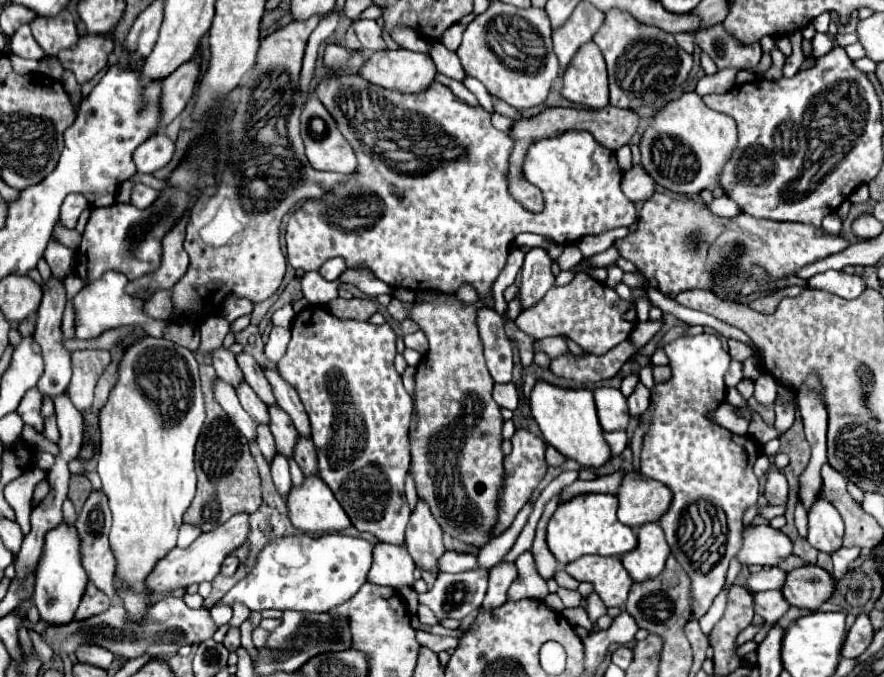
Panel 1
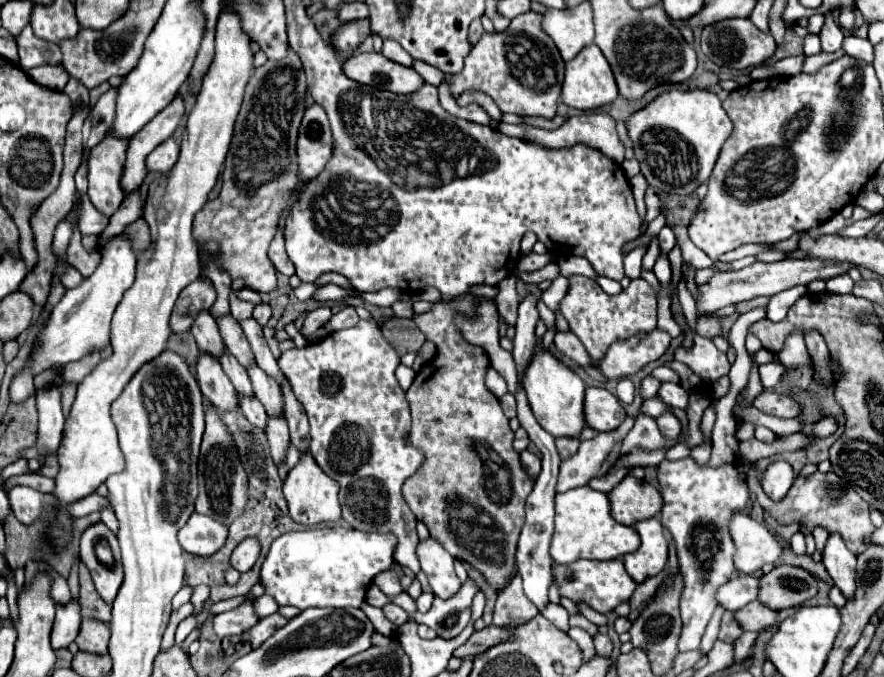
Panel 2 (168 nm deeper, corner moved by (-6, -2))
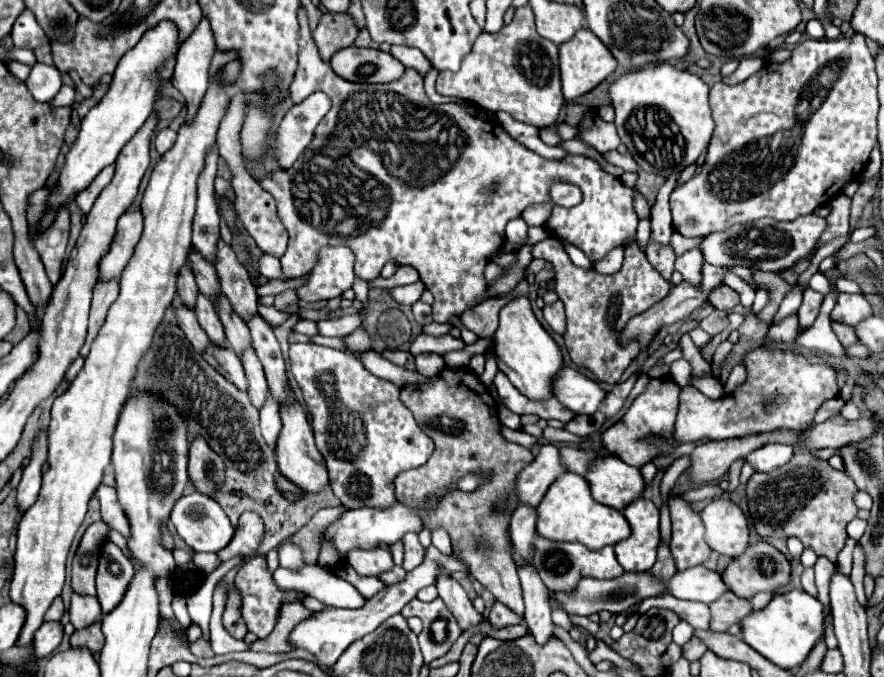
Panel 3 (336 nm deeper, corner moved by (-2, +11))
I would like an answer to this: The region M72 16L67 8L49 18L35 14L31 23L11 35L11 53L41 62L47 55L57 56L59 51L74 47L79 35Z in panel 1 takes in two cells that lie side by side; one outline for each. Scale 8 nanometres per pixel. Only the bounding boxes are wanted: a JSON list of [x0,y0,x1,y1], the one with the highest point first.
[[29,8,78,56],[11,24,47,62]]

